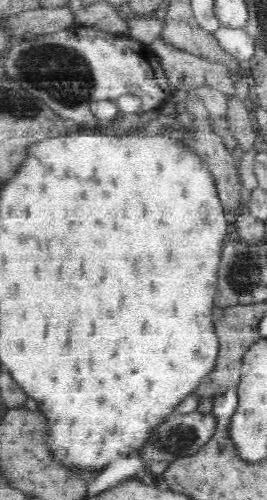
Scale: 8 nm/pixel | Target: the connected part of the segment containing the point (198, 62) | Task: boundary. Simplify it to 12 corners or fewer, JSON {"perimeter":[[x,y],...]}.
{"perimeter":[[160,37],[144,47],[176,90],[208,84],[234,92],[225,65]]}

